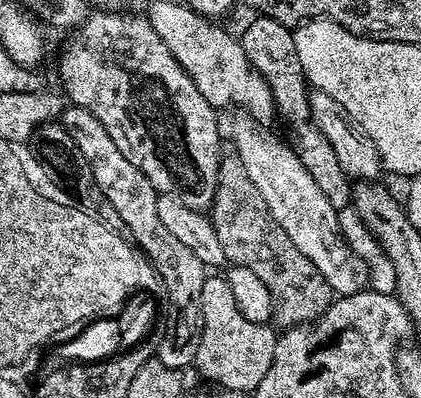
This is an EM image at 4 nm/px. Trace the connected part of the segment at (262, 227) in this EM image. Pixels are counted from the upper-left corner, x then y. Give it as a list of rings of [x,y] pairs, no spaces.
[[[223,154],[220,161],[212,218],[227,264],[252,269],[252,273],[264,281],[272,297],[273,322],[279,328],[313,323],[330,308],[332,292],[328,281],[324,281],[316,265],[312,265],[312,261],[308,261],[308,257],[288,241],[288,233],[280,229],[268,205],[264,205],[260,189],[252,185],[252,177],[248,177],[244,161],[240,161],[236,154]]]

